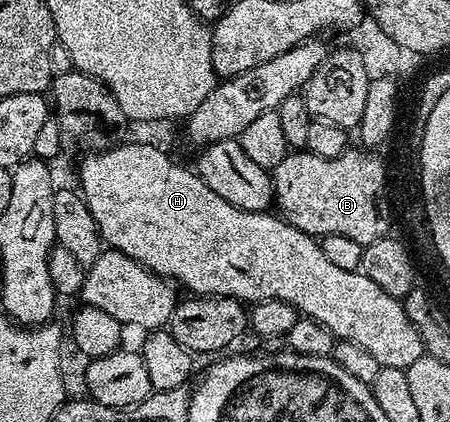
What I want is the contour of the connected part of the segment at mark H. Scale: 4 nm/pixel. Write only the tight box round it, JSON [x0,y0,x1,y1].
[78,143,425,369]

